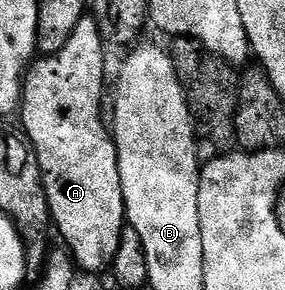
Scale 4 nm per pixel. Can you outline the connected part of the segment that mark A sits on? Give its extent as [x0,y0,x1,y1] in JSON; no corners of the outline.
[19,17,127,272]

